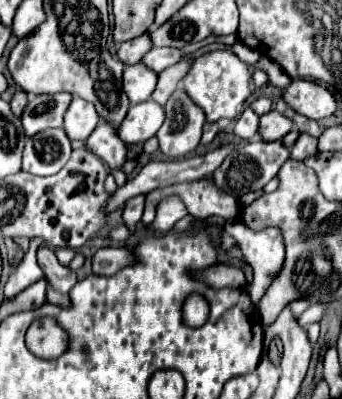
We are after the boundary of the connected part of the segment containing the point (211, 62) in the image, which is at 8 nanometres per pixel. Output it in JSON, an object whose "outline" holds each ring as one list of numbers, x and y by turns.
{"outline":[[215,50,199,56,181,84,185,92,195,98,195,104,203,108,203,112,207,114,207,122,217,122,219,118,237,118,241,114,247,98,251,98,255,92,251,76,251,64,241,62,231,50]]}

